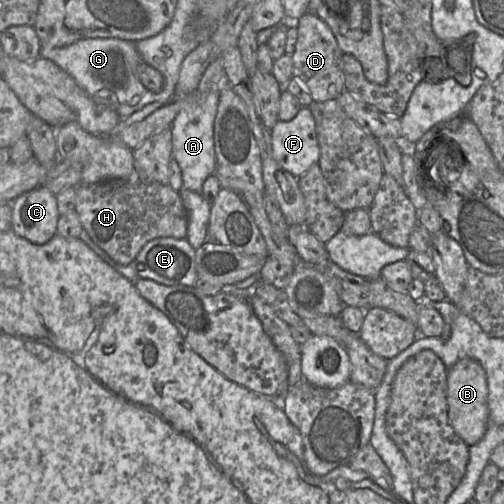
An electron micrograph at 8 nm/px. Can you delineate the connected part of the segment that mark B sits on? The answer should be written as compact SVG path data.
M465 358L447 370L448 420L457 435L471 446L484 436L489 425L488 384L486 372L475 359Z

